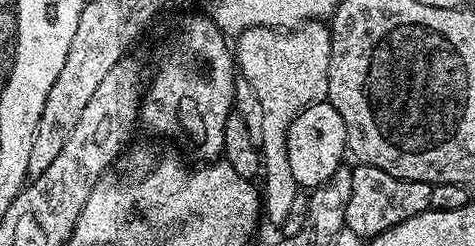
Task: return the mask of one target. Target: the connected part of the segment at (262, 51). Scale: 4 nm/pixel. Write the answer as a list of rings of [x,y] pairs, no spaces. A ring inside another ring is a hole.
[[[303,22],[289,30],[277,28],[245,28],[236,36],[232,48],[232,55],[236,61],[237,71],[244,84],[256,92],[260,100],[261,109],[264,110],[264,144],[260,149],[260,195],[264,201],[265,219],[270,219],[274,226],[281,226],[285,215],[291,209],[292,198],[300,191],[296,177],[288,163],[288,146],[284,143],[286,131],[299,114],[308,106],[326,100],[328,94],[328,66],[332,54],[330,30],[322,22]]]

